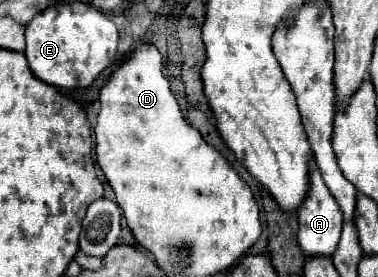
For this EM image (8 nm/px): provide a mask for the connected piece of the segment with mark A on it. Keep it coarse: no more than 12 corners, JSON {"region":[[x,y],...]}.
{"region":[[311,162],[297,242],[305,258],[333,256],[341,210]]}

